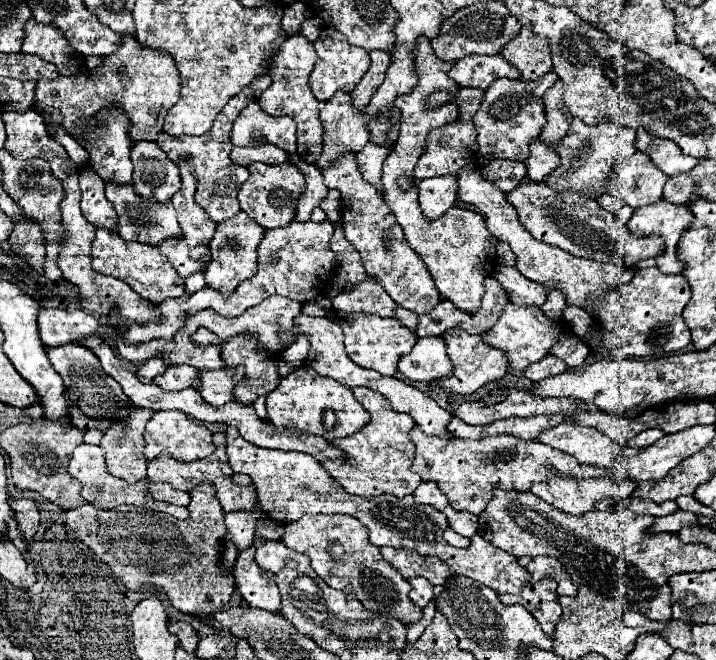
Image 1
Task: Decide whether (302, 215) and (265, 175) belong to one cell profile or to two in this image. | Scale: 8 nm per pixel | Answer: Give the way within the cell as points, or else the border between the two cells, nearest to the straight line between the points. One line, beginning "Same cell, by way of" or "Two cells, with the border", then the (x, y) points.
Two cells, with the border (288, 161), (290, 163), (293, 163), (303, 173), (306, 182), (306, 190), (305, 192), (303, 192), (303, 195), (299, 198), (295, 219)

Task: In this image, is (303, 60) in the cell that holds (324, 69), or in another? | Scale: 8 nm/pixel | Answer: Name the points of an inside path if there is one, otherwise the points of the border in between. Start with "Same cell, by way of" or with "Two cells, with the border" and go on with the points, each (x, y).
Two cells, with the border (314, 43), (318, 60), (317, 63), (313, 66), (311, 75), (309, 76), (309, 86), (313, 91), (313, 96), (315, 96), (315, 98), (320, 103)

